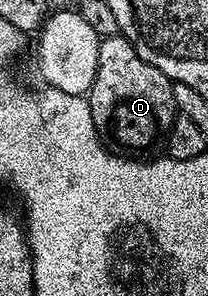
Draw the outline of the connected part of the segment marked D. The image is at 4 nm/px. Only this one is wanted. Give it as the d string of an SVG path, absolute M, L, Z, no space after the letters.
M107 36L101 40L99 46L99 62L97 63L97 73L93 79L93 84L89 87L87 99L91 106L91 118L97 127L97 133L101 136L101 142L114 154L145 154L149 147L157 139L169 134L173 129L173 122L179 113L175 106L173 97L174 81L163 74L151 62L147 62L133 49L133 44L126 36Z

